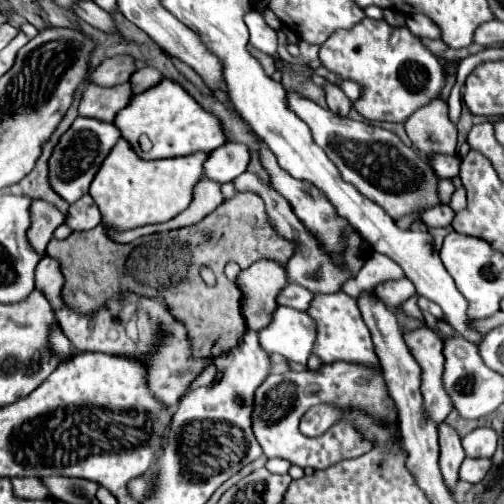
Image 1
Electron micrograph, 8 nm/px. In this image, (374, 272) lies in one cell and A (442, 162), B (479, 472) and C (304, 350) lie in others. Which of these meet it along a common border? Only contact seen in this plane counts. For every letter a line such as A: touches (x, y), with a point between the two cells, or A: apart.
A: apart
B: apart
C: apart

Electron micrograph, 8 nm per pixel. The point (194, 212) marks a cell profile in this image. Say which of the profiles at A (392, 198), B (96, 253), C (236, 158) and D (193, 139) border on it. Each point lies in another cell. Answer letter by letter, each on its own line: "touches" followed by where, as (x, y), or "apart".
A: apart
B: touches (189, 225)
C: touches (213, 180)
D: apart

